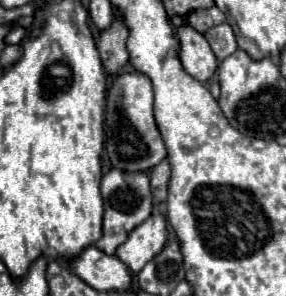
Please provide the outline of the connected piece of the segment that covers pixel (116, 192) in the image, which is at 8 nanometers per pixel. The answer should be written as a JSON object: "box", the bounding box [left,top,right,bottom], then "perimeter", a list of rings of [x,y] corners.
{"box":[95,168,153,254],"perimeter":[[[117,168],[109,170],[101,180],[101,194],[105,202],[103,214],[103,236],[95,242],[99,250],[105,254],[115,254],[117,246],[123,244],[133,228],[145,222],[153,212],[153,196],[149,190],[149,176],[143,172],[121,172]]]}

